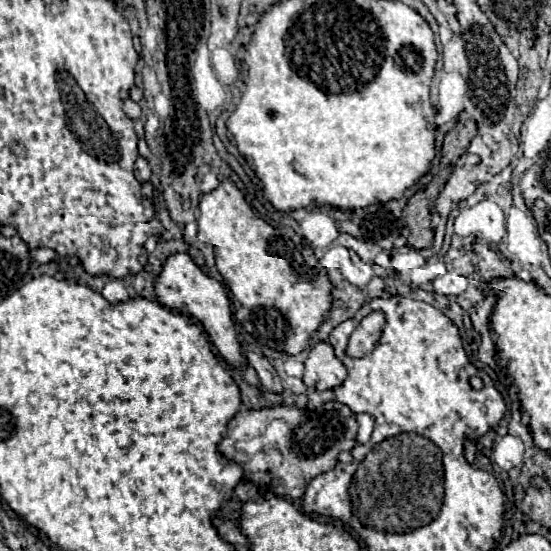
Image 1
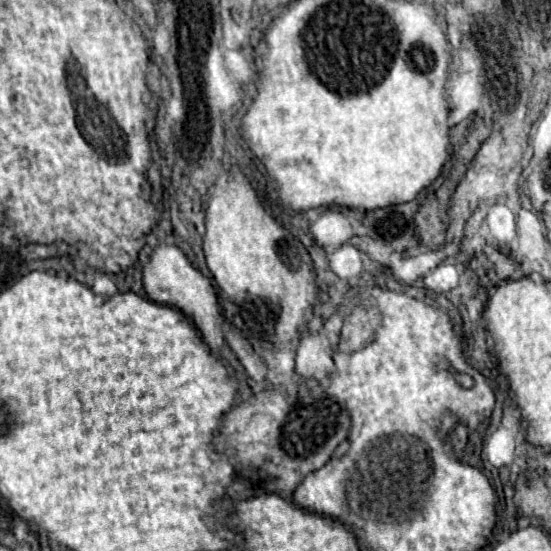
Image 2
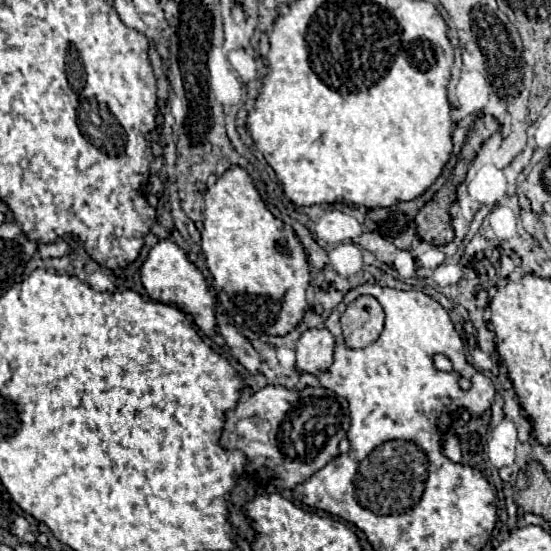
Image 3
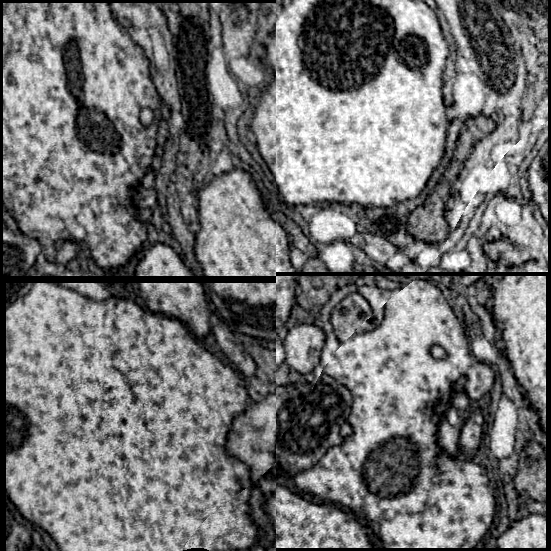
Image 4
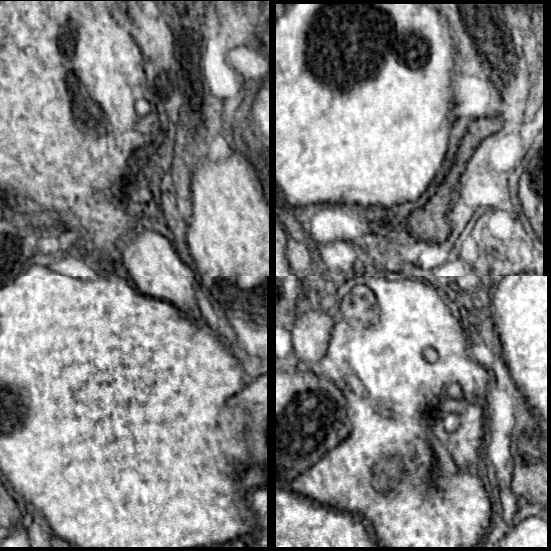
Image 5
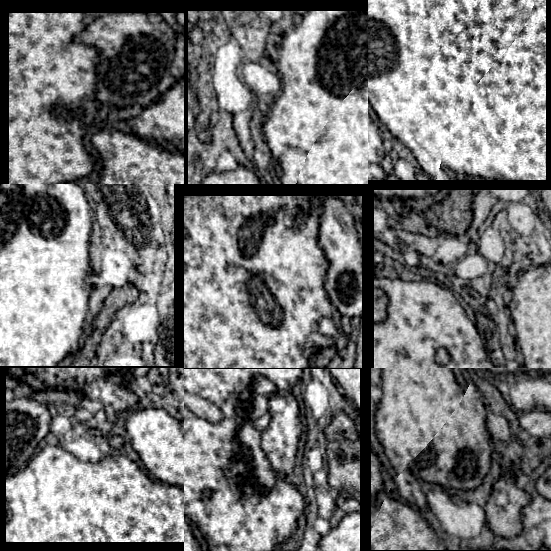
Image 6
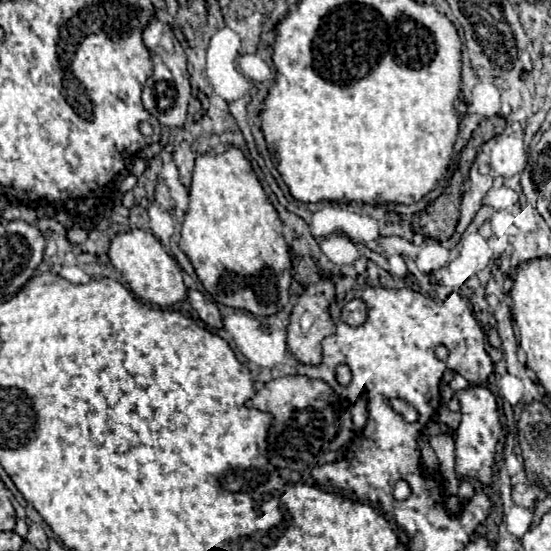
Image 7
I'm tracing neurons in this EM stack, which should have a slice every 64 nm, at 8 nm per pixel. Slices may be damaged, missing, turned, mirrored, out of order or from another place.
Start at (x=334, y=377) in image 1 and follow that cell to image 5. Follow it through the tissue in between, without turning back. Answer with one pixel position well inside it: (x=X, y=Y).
(x=312, y=333)

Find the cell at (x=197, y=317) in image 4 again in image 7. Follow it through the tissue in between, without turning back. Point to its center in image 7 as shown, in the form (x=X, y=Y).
(x=152, y=274)

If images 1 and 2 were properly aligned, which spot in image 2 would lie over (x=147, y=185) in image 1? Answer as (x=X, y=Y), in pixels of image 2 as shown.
(x=157, y=188)

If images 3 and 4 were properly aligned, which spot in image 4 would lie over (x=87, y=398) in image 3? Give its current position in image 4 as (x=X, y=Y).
(x=87, y=411)

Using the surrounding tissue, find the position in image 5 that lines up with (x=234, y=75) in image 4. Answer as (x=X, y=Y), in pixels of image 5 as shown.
(x=230, y=67)

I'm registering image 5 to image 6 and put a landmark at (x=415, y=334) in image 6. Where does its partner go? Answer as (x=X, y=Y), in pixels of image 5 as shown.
(x=401, y=331)

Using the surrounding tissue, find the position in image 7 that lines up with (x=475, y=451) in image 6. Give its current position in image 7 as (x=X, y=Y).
(x=276, y=282)

